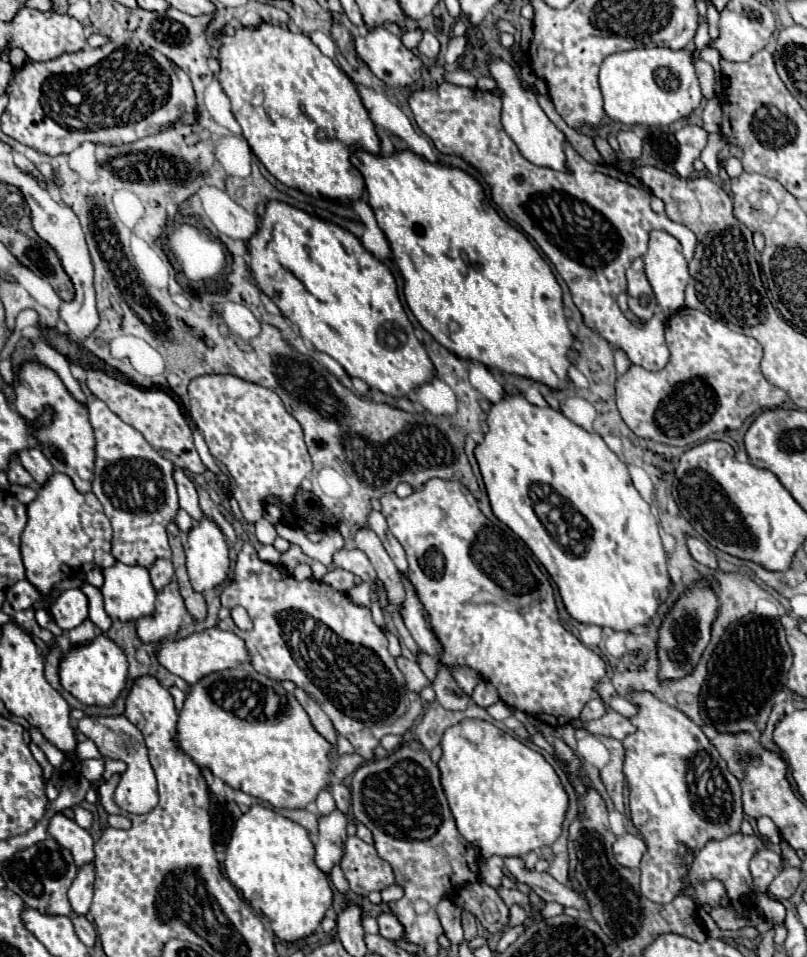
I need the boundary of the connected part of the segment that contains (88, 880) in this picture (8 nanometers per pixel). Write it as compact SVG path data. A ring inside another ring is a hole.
M88 862L78 868L78 874L68 890L68 898L76 914L86 914L90 908L92 892L94 892L94 876L96 876L94 862Z

